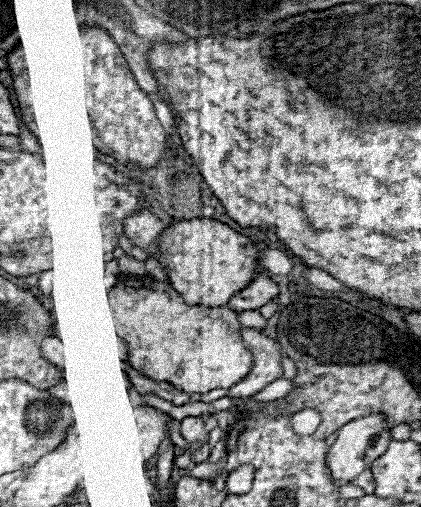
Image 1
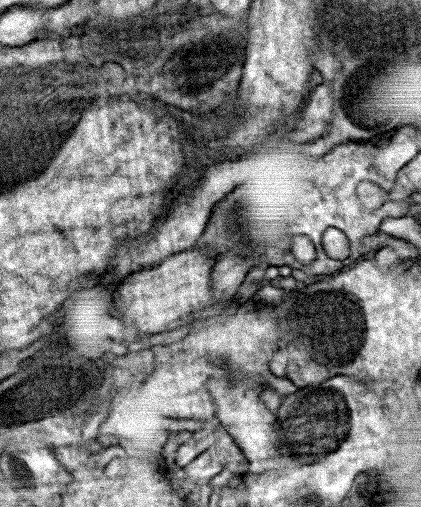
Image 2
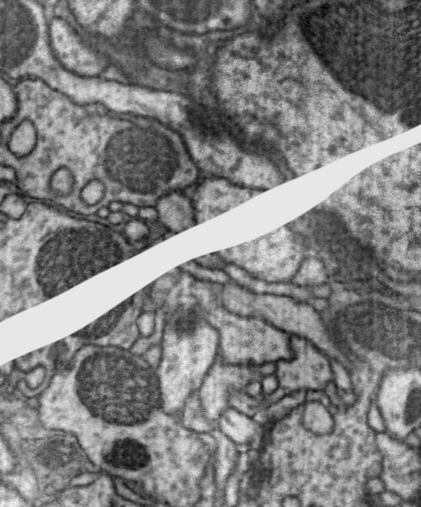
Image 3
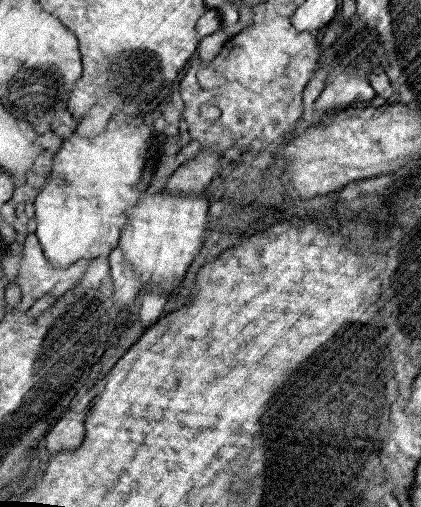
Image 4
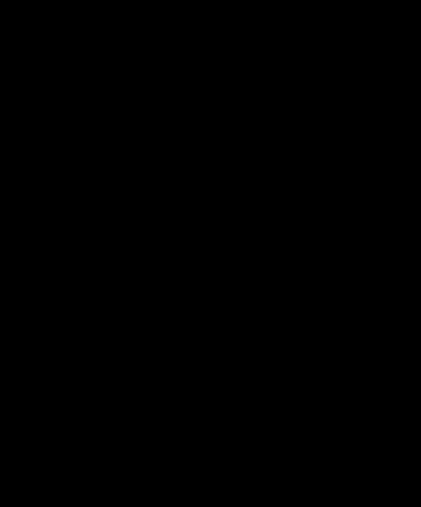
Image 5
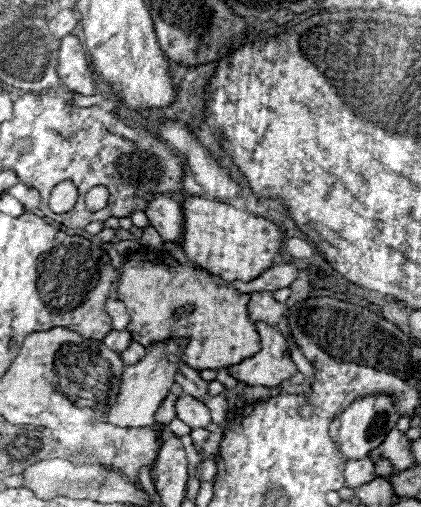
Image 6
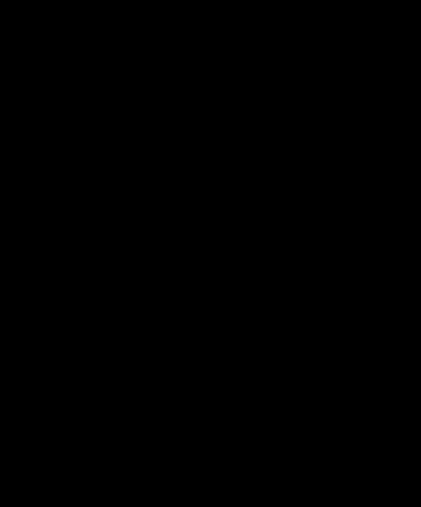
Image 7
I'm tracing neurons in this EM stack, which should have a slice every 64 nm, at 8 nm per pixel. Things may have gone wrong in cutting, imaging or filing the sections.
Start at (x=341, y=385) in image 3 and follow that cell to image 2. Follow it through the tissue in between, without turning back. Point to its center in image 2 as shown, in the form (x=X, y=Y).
(x=91, y=427)

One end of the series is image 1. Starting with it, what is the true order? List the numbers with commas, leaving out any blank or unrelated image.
1, 4, 6, 2, 3

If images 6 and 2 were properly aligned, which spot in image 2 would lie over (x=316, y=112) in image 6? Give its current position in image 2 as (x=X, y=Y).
(x=80, y=165)

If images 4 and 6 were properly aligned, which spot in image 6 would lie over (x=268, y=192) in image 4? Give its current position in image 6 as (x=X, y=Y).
(x=173, y=135)

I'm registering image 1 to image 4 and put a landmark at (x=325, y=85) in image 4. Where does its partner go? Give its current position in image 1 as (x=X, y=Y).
(x=2, y=132)

